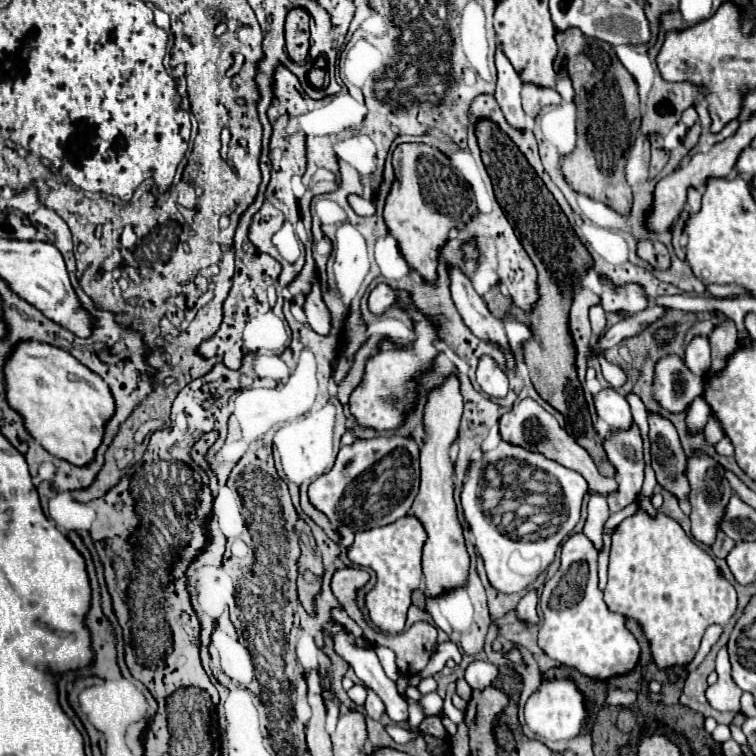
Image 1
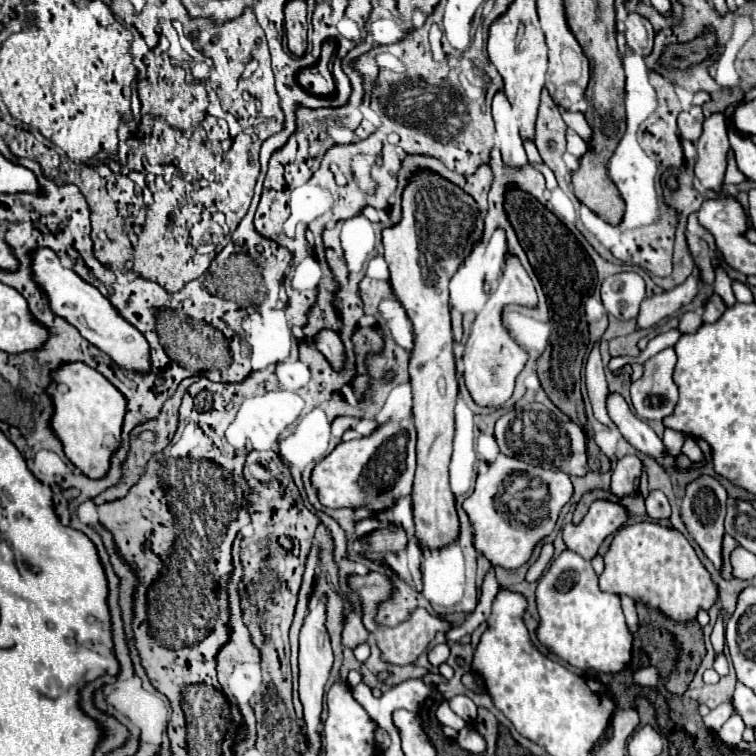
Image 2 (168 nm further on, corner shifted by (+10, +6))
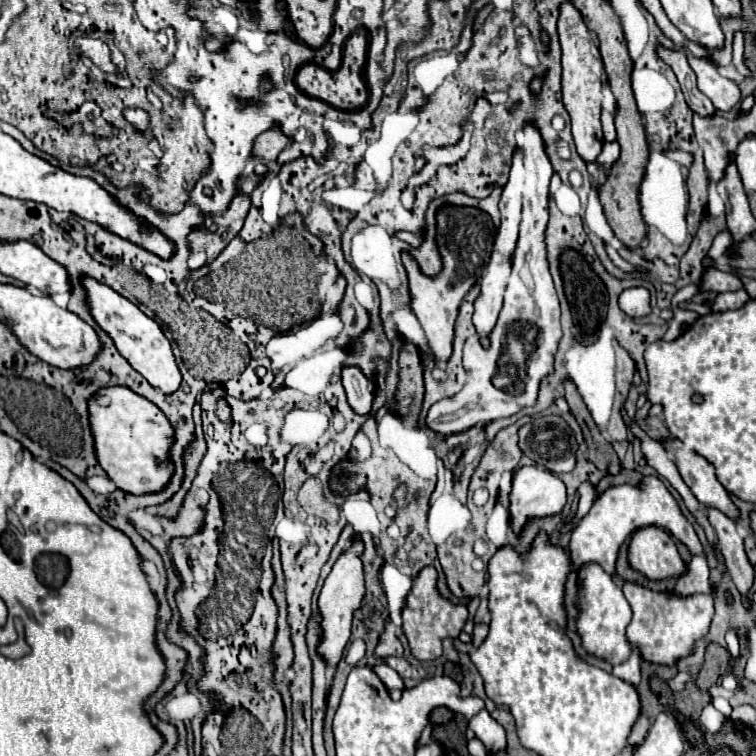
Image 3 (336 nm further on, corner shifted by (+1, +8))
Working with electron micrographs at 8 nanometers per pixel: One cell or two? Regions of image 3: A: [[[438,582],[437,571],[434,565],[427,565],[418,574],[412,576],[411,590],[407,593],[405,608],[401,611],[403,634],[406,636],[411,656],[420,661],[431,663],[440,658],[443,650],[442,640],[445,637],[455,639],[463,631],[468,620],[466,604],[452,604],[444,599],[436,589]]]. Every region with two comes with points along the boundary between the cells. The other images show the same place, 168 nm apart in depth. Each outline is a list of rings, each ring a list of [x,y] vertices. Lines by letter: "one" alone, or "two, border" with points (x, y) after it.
A: one

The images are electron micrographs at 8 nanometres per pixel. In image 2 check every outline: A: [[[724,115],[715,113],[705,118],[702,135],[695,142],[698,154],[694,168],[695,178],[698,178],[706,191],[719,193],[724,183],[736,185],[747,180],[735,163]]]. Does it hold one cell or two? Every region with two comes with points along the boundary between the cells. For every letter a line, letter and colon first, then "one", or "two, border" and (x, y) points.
A: two, border (731, 151), (728, 154), (728, 163), (724, 172), (723, 180), (725, 182)

